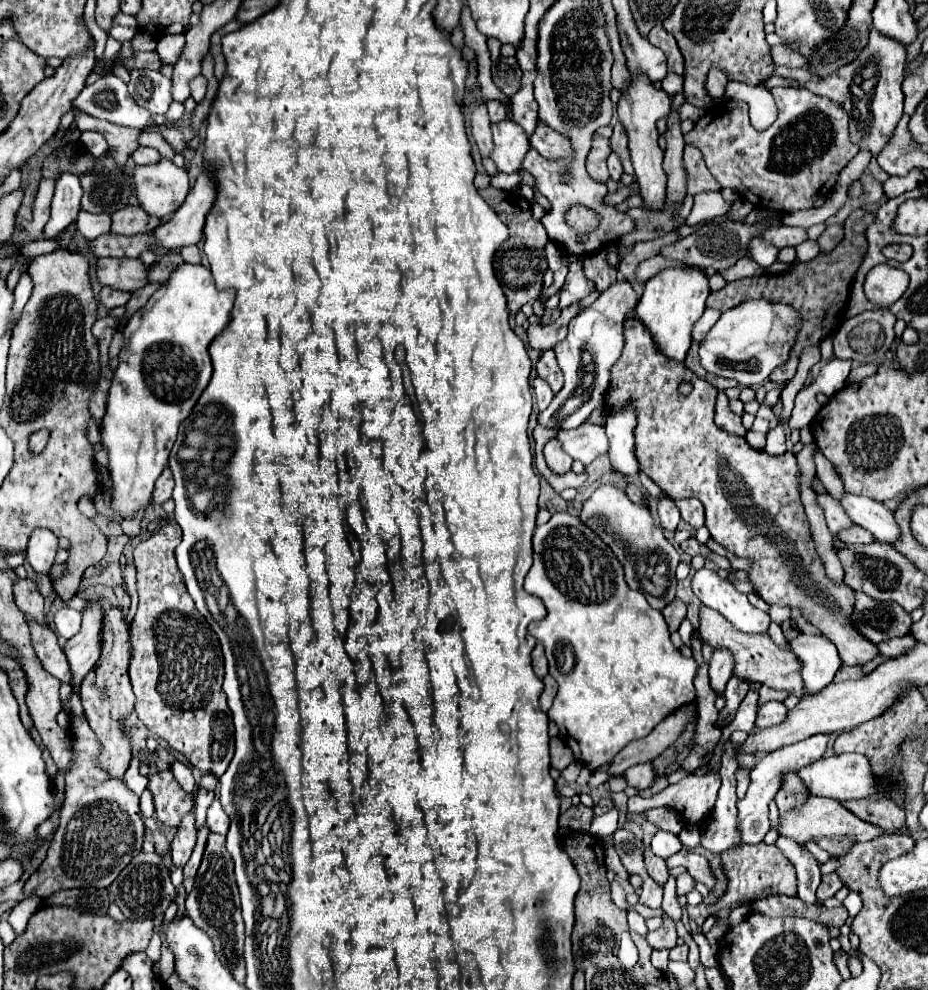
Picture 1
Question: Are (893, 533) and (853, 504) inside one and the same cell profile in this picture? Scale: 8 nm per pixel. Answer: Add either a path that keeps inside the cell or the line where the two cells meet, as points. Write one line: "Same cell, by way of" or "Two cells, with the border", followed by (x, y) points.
Same cell, by way of (872, 520)

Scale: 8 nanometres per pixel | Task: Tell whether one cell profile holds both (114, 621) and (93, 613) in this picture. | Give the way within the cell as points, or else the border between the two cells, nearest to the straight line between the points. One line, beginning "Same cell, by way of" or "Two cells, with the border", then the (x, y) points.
Two cells, with the border (79, 687), (85, 675), (97, 663), (101, 654), (104, 615), (99, 601)

